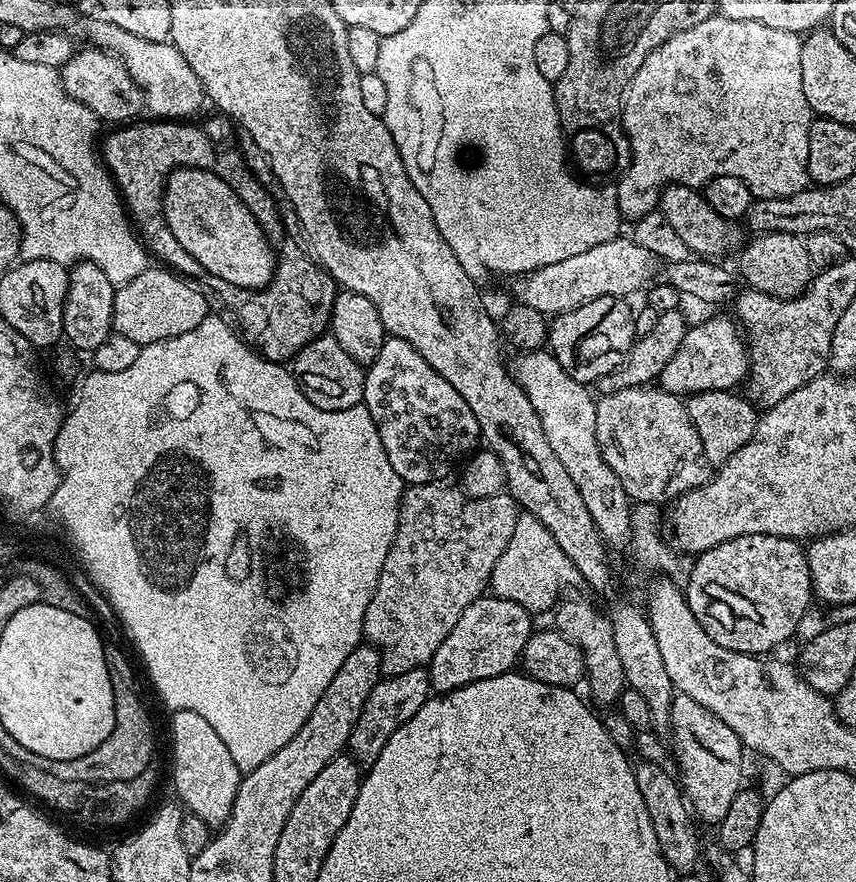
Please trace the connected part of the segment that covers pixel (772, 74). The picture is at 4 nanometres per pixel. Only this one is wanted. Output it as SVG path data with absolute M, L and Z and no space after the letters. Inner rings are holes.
M713 14L710 18L698 22L698 26L690 26L690 30L682 30L674 34L669 40L662 42L662 46L646 54L646 62L638 66L638 74L634 74L630 86L624 91L622 119L624 133L630 142L632 163L619 173L620 181L615 181L614 187L621 217L628 219L629 216L629 221L641 220L647 212L657 211L660 194L670 184L681 184L687 188L700 190L714 178L733 176L742 178L742 182L750 186L753 197L762 199L786 198L809 187L808 155L810 154L810 126L814 113L810 110L810 102L806 102L806 94L802 91L802 36L799 32L774 30L774 26L762 26L762 22L735 20L729 16Z

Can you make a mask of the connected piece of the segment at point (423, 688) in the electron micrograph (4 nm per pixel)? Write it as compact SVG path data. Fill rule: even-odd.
M424 668L406 670L406 674L384 676L370 690L370 698L366 698L366 706L362 706L362 714L358 714L358 722L354 722L354 730L348 739L347 751L353 760L361 766L371 766L378 762L378 754L382 754L382 746L390 742L394 730L398 730L418 710L422 710L429 696L433 695L432 683Z

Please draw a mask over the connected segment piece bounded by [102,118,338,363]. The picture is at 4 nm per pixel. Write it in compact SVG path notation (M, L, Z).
M147 119L125 123L112 130L116 132L110 133L105 140L104 137L102 140L103 163L112 179L116 181L124 207L131 223L138 229L141 241L146 245L147 251L155 259L157 256L160 259L157 261L163 262L171 271L196 282L204 280L203 287L213 297L216 295L236 315L234 324L239 335L261 356L276 363L291 361L314 338L325 335L338 291L336 281L306 250L305 253L296 241L288 240L280 248L279 244L286 238L286 226L277 206L279 203L262 186L256 173L248 167L248 163L244 161L241 145L236 145L236 136L232 133L233 125L223 119L205 125L204 129L212 142L212 162L204 169L222 178L222 182L226 182L226 186L230 186L230 190L238 194L238 198L262 227L269 243L274 248L279 248L272 281L263 290L239 288L230 282L222 282L222 278L210 276L197 260L190 258L190 254L186 254L186 250L178 246L178 238L174 238L174 234L170 234L170 226L166 226L163 201L164 182L172 171L174 158L170 158L170 144L166 146L166 140L164 140L164 119Z

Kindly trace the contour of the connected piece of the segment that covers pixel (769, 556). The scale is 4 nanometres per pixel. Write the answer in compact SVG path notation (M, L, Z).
M746 534L695 557L686 599L694 618L702 622L702 630L718 646L760 656L795 634L808 612L808 603L814 600L808 553L800 544L791 536Z

